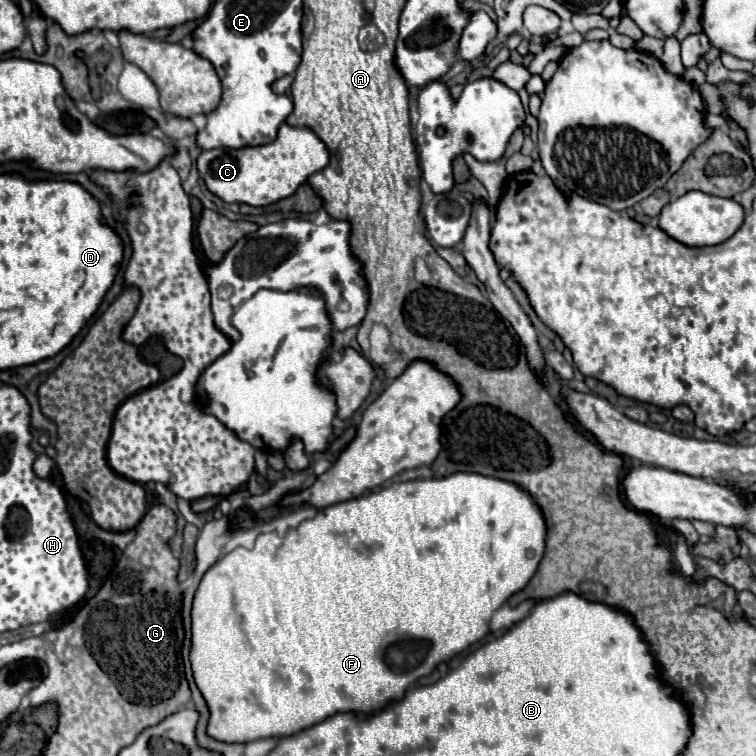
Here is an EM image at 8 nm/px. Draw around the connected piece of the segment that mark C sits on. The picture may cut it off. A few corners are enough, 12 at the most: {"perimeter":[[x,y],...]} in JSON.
{"perimeter":[[310,129],[196,159],[210,193],[266,207],[328,165]]}

